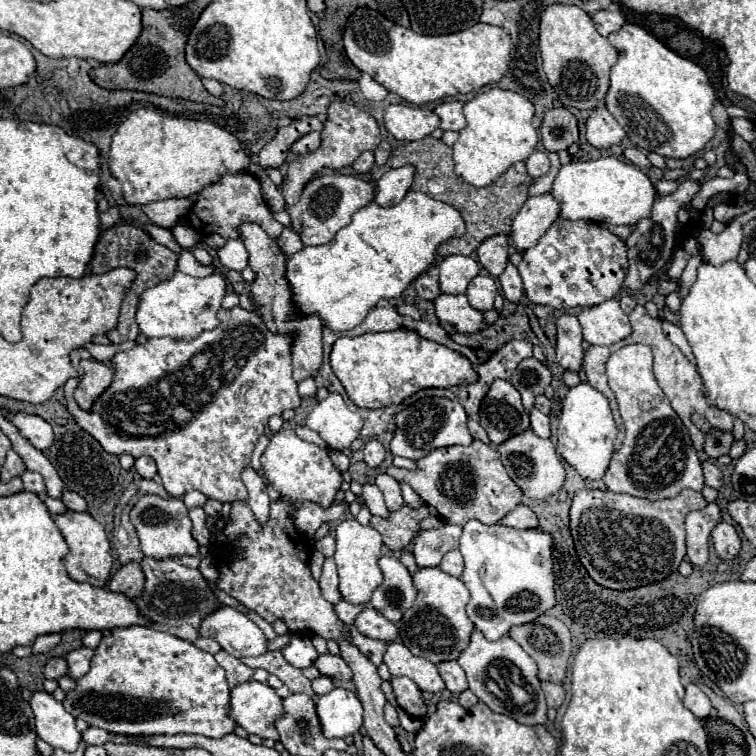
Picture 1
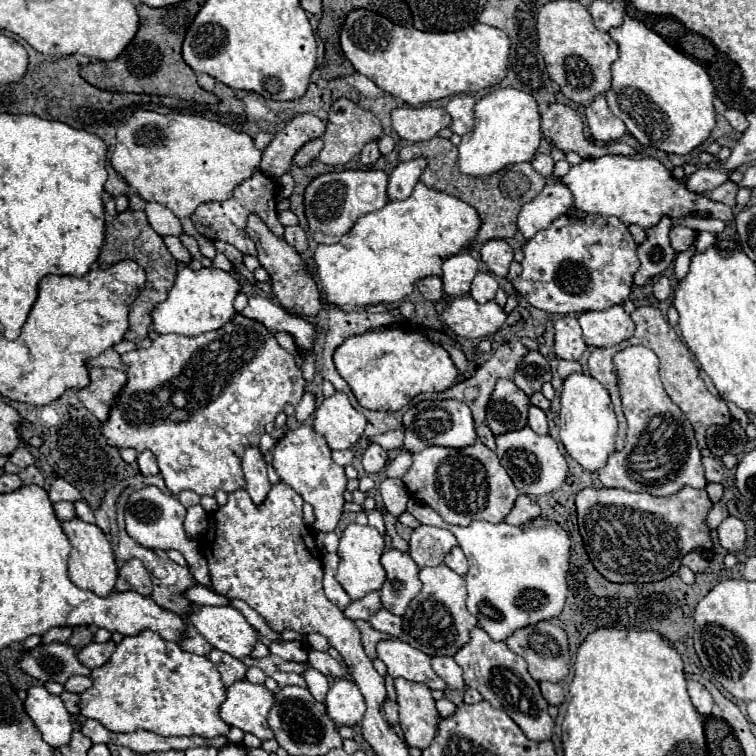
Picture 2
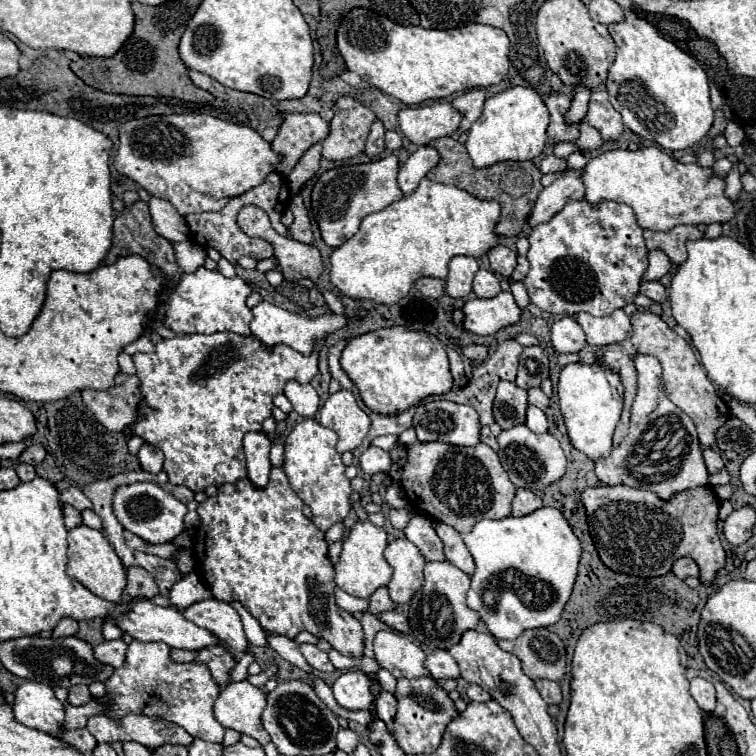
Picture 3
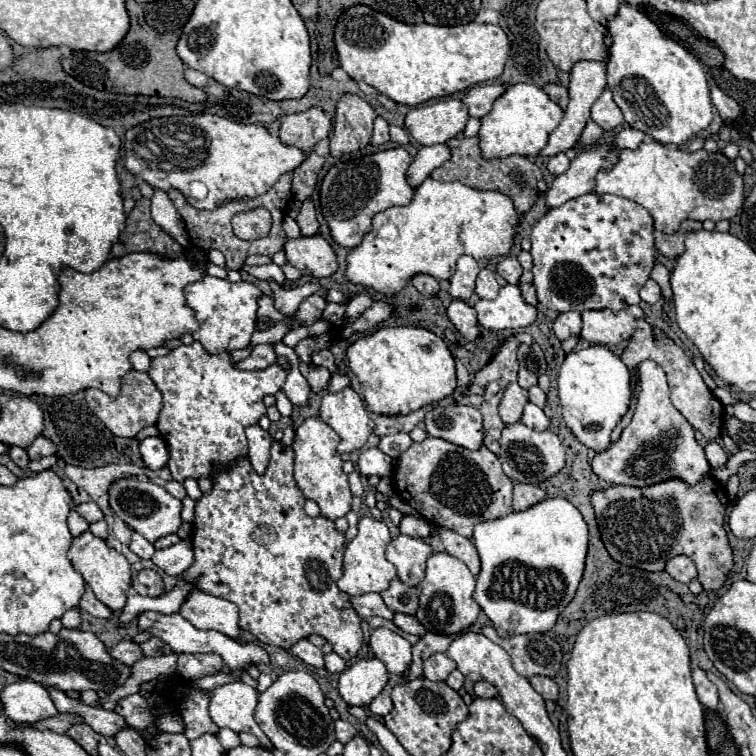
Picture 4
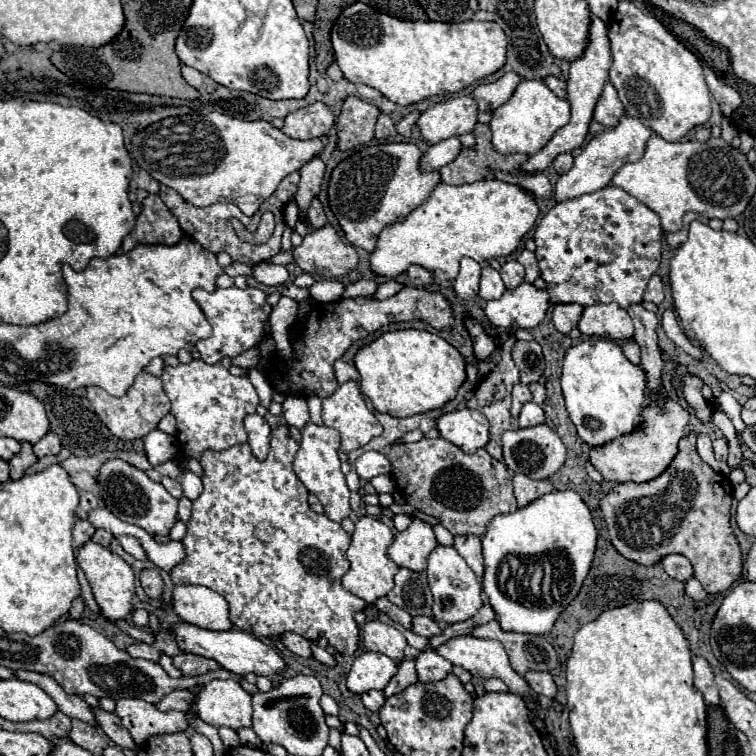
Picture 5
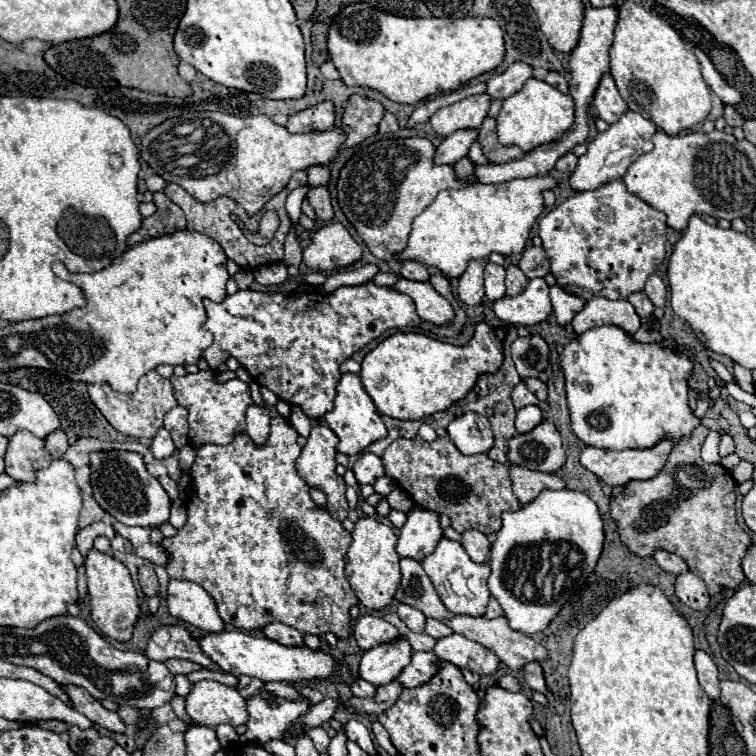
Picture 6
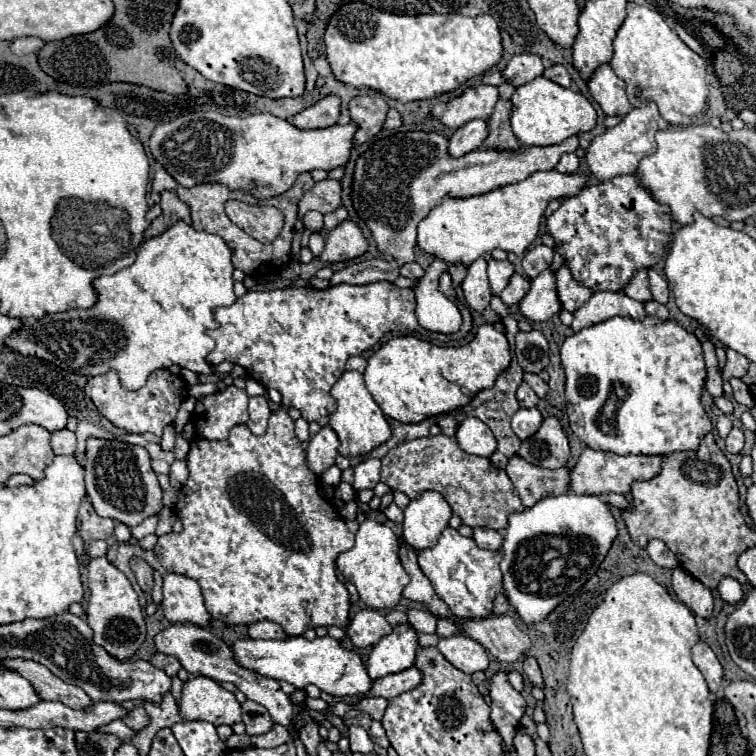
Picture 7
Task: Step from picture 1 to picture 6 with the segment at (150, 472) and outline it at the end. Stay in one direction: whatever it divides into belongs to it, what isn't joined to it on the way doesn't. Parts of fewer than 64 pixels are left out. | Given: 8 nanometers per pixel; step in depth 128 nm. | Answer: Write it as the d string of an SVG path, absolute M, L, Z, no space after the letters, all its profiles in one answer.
M160 428L156 432L156 436L152 438L152 444L150 444L150 450L152 450L152 454L154 454L156 460L168 458L168 456L172 456L176 452L174 442L170 442L170 434L168 434L166 428Z

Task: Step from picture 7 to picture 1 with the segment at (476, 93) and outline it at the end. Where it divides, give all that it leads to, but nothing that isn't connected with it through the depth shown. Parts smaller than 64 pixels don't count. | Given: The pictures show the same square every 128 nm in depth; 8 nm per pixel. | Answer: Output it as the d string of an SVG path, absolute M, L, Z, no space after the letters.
M390 104L384 112L384 126L396 140L420 140L440 126L440 118L424 106Z

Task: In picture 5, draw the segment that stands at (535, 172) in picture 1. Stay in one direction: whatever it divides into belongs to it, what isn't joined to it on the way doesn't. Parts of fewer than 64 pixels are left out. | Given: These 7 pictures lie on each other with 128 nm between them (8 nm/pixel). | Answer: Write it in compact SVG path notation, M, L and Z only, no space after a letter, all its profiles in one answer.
M560 154L552 164L554 164L554 170L558 172L558 174L564 174L564 172L568 172L570 168L572 168L572 154Z

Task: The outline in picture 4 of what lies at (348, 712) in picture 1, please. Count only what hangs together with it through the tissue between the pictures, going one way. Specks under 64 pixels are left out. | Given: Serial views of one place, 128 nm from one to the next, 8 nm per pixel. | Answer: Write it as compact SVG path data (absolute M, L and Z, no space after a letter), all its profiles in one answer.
M378 658L354 662L338 678L338 692L348 706L368 706L388 684L388 670Z

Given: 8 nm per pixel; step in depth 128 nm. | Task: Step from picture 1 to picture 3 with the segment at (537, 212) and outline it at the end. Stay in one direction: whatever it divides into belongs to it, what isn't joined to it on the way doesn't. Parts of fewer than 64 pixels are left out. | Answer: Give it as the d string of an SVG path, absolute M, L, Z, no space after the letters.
M568 170L560 180L546 186L538 198L536 204L528 216L528 224L534 228L538 224L548 222L556 212L564 208L564 204L572 200L584 198L584 184L580 180L580 170Z

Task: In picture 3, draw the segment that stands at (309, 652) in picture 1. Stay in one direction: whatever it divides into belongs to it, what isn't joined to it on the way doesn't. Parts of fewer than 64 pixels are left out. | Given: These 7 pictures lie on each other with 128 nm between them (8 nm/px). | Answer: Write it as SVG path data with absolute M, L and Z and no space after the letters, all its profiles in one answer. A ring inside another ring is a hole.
M198 572L186 574L182 580L178 580L170 590L170 604L176 608L188 608L194 602L214 598L208 584L204 584L204 578ZM230 602L230 606L240 614L242 622L244 622L244 632L246 632L248 642L254 644L254 646L268 646L266 634L264 634L264 630L262 630L262 626L258 624L258 620L256 620L240 602Z

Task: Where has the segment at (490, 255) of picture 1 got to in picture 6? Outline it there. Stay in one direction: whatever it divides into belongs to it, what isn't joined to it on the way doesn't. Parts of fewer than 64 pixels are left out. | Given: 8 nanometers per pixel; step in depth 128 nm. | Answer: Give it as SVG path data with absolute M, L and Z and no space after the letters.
M508 266L506 268L506 294L508 296L516 296L520 294L528 284L528 278L524 276L524 272L518 266Z

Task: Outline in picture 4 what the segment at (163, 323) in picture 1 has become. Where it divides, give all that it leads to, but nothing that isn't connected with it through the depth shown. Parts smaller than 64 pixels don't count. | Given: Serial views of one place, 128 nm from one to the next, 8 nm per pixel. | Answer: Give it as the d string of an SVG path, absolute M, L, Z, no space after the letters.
M204 274L198 282L192 282L184 288L186 304L194 310L194 316L200 328L192 334L210 354L234 348L246 348L250 344L250 336L256 326L256 310L258 298L262 292L248 282L228 282L222 278L214 278Z

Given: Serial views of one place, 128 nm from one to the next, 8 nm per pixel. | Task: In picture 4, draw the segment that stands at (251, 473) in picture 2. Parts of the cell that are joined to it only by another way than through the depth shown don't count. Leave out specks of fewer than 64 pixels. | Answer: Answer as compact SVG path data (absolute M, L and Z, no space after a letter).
M258 424L246 428L246 438L248 438L248 460L250 460L256 474L264 474L264 470L270 462L272 438Z

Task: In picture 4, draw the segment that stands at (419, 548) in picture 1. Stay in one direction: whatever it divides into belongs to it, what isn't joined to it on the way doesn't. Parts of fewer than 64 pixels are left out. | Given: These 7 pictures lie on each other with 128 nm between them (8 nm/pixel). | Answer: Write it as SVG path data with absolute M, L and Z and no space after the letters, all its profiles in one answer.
M404 516L400 522L400 532L406 536L412 536L412 538L420 538L426 544L432 542L432 526L424 518Z

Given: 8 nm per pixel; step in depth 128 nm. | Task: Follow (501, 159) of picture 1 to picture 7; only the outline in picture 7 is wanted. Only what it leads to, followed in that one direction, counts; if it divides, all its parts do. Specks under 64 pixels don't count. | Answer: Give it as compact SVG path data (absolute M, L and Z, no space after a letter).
M538 76L532 82L516 88L510 102L510 126L522 146L560 144L572 134L588 132L596 126L596 110L592 108L588 98L584 98L580 92L558 86L544 76Z

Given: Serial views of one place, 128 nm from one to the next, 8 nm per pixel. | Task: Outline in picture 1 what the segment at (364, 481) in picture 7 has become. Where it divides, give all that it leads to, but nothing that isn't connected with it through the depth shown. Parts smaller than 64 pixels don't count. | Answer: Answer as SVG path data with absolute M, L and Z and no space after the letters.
M368 440L364 446L364 462L370 468L376 468L382 464L382 460L384 460L384 446L378 440Z

